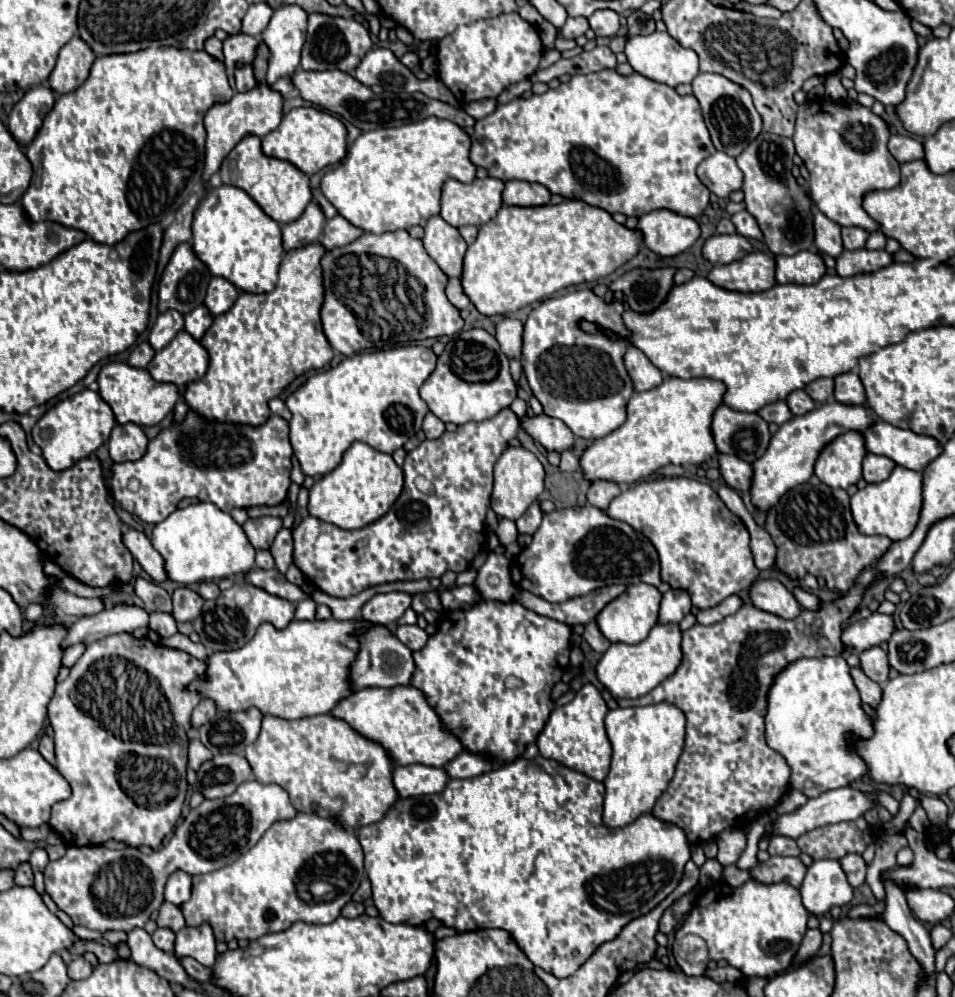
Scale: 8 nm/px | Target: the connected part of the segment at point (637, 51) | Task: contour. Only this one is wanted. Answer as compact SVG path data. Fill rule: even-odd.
M654 31L650 35L638 35L638 37L630 37L624 49L628 63L634 67L636 73L658 81L658 83L666 83L670 87L676 87L680 83L692 83L692 79L698 75L698 55L692 49L682 47L678 41L674 41L668 33L660 33Z

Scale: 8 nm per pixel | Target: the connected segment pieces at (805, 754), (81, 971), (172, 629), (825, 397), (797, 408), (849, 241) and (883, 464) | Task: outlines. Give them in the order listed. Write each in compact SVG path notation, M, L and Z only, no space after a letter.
M820 657L820 659L800 659L790 663L780 675L776 675L774 685L768 693L768 713L766 713L766 737L768 745L778 751L790 765L792 777L790 787L802 791L806 797L818 797L824 791L846 787L868 773L866 761L854 753L854 739L870 739L874 735L872 719L866 715L858 689L854 689L854 679L850 677L850 667L844 657Z
M78 957L68 965L68 975L72 979L86 979L92 973L92 963L88 963L84 957Z
M150 613L150 629L160 637L172 637L176 633L176 621L168 613Z
M816 379L804 389L816 403L826 403L834 395L834 381L832 379Z
M804 391L790 393L788 399L786 399L786 403L788 403L788 407L790 407L790 411L794 415L806 415L808 411L812 411L816 407L816 403Z
M842 227L844 249L862 249L868 239L868 231L862 227Z
M868 453L864 457L864 481L866 483L882 483L890 477L896 463L884 455Z

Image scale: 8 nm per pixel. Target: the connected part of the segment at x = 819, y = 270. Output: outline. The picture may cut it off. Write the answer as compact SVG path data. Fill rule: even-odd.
M800 251L792 257L776 255L776 283L796 283L796 285L814 285L826 273L826 265L820 255L810 251Z

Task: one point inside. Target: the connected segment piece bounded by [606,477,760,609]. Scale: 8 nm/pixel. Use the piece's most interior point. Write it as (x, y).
(704, 548)

